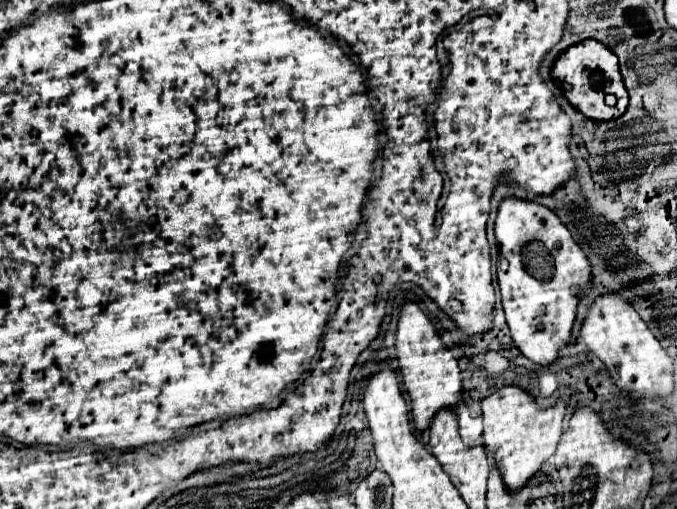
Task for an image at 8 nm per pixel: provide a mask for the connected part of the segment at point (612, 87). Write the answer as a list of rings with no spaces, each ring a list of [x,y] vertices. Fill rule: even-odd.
[[[584,40],[568,48],[564,54],[560,54],[560,58],[556,60],[552,68],[552,78],[556,80],[556,84],[560,84],[570,104],[592,120],[600,120],[600,122],[616,120],[626,112],[628,92],[626,92],[626,86],[624,86],[624,80],[618,68],[618,58],[610,48],[606,48],[604,44],[596,40]],[[606,94],[614,94],[618,98],[616,106],[606,106],[604,102]]]

